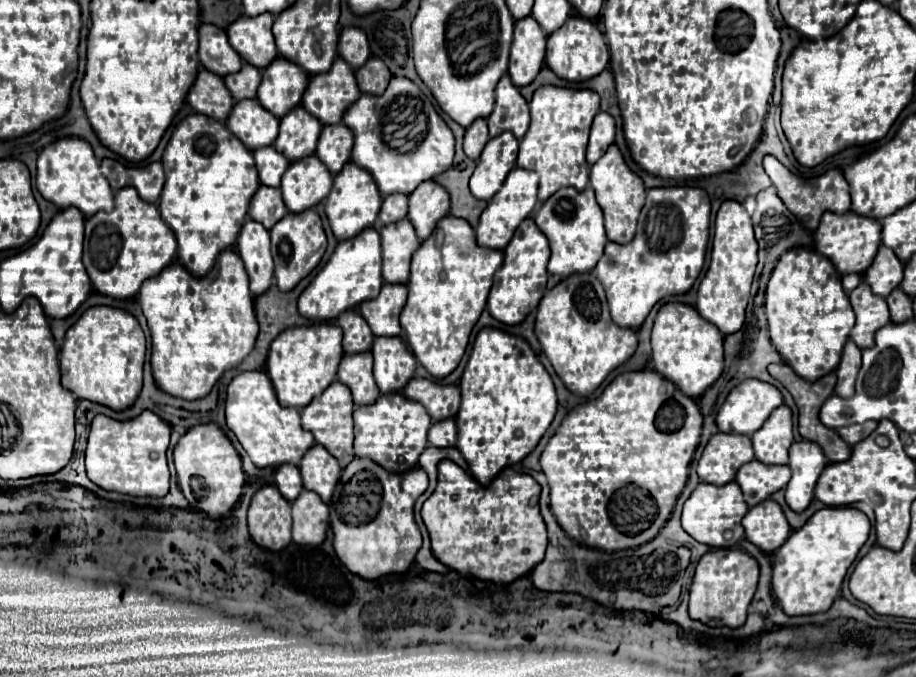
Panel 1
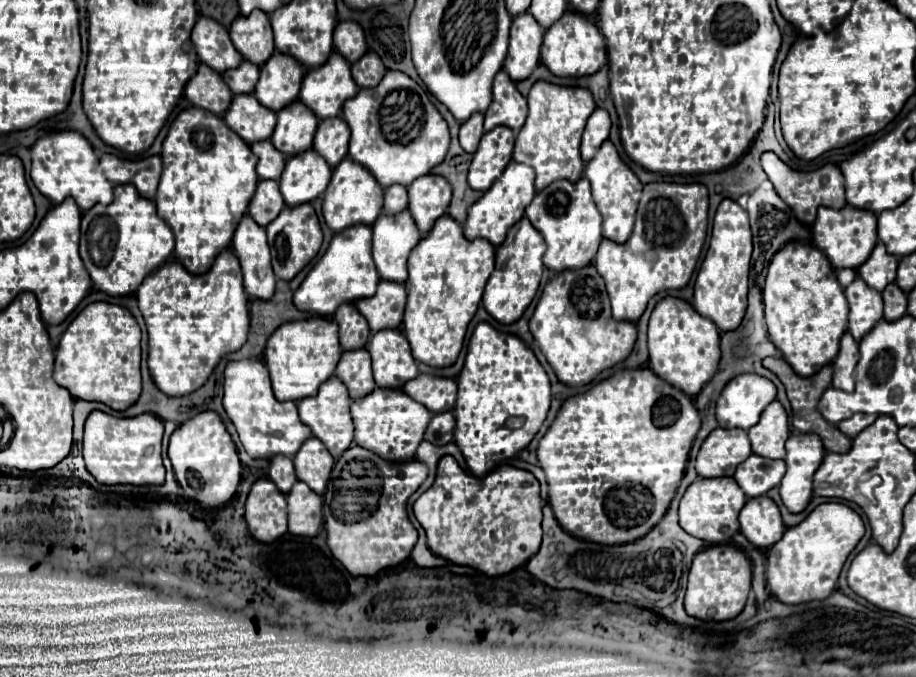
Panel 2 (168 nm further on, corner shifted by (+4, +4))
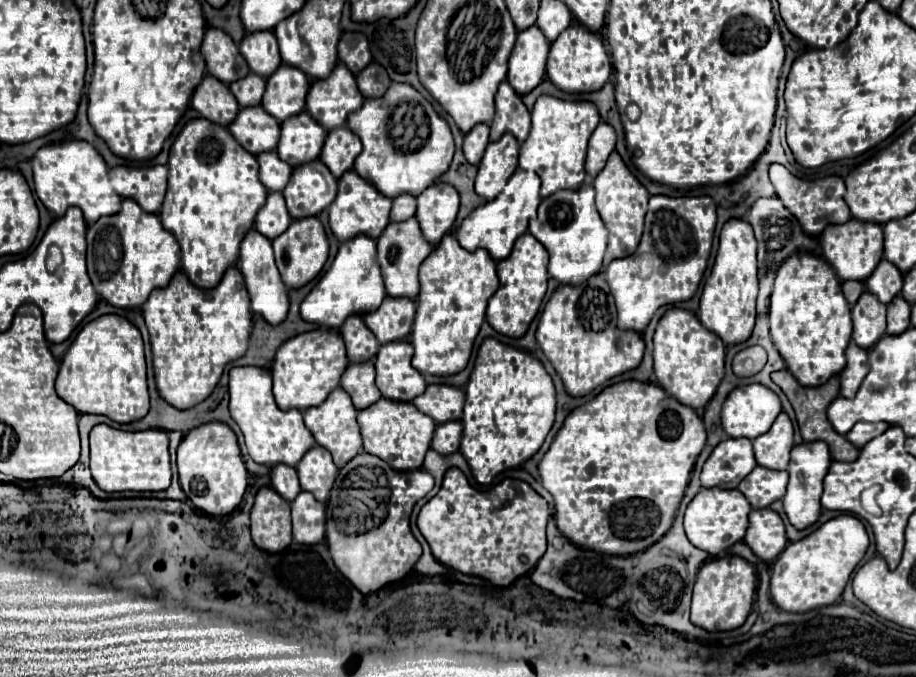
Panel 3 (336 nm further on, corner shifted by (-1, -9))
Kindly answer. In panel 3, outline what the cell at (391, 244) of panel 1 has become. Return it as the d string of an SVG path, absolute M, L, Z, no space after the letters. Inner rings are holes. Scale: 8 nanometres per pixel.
M409 218L405 222L391 222L385 228L385 232L377 238L377 254L379 254L383 282L385 282L389 296L415 298L419 294L417 270L419 270L419 264L429 256L431 250L433 250L433 246L423 238L417 218Z

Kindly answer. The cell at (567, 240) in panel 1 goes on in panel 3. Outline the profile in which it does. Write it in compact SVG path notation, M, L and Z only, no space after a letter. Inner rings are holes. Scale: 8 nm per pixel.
M583 184L579 190L559 190L539 204L539 216L529 222L529 232L549 252L549 276L561 284L581 284L601 270L607 248L607 228L595 208L595 188Z

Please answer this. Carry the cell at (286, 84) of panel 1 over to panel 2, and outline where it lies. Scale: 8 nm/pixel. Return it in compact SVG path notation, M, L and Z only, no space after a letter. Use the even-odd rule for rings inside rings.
M274 53L268 63L260 67L260 81L256 83L256 99L272 109L280 111L294 99L298 99L304 71L296 59L284 53Z

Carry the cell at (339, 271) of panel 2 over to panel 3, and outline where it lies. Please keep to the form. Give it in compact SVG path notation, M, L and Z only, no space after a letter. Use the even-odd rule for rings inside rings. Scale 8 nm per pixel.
M355 236L353 240L347 240L339 246L331 268L319 278L315 288L301 302L301 318L305 322L321 324L327 328L339 328L351 314L365 314L377 310L385 296L387 294L377 264L375 240L369 240L369 236Z

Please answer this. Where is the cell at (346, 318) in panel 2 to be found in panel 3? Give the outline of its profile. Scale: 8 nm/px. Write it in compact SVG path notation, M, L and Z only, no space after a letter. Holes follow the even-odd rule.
M349 316L349 320L345 320L345 324L341 326L341 336L347 346L349 362L367 362L379 350L377 338L373 336L373 332L369 332L361 316Z

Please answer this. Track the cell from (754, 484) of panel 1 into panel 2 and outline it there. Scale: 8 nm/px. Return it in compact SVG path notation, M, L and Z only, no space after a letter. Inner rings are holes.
M750 455L734 473L736 483L742 487L746 497L766 495L772 487L776 487L786 473L784 461L766 459L760 455Z

